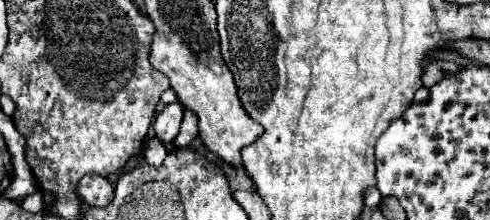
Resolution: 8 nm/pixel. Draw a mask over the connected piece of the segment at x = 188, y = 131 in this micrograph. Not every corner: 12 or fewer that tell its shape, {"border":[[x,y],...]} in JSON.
{"border":[[185,110],[181,132],[173,144],[177,148],[189,146],[198,136],[195,112]]}

